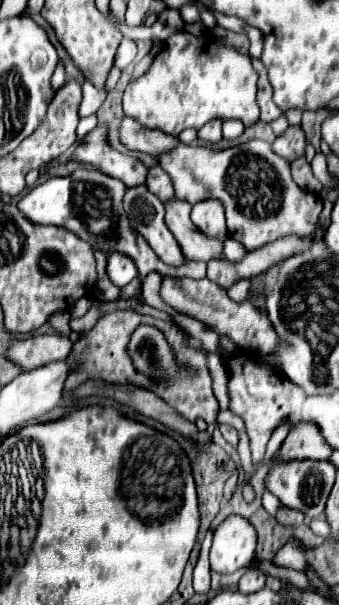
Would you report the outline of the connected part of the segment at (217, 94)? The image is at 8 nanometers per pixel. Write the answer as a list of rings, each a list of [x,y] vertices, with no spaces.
[[[179,31],[171,35],[161,53],[153,59],[153,65],[141,77],[129,81],[123,95],[123,109],[127,117],[137,119],[141,125],[153,129],[161,129],[171,135],[179,135],[183,129],[193,127],[199,129],[213,117],[221,119],[241,119],[245,125],[253,125],[259,119],[257,107],[257,71],[251,65],[251,59],[239,53],[233,47],[219,45],[213,37],[195,37],[189,31]]]

